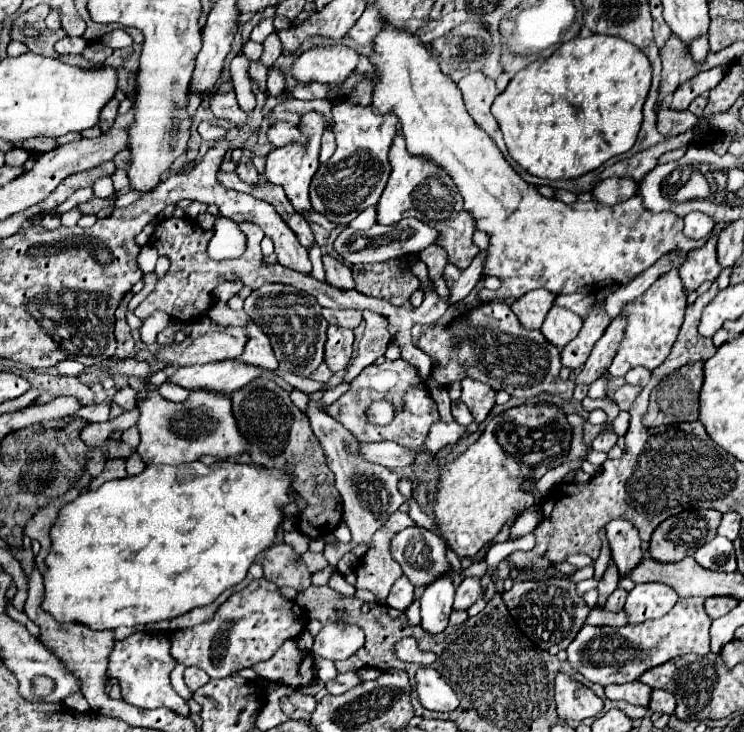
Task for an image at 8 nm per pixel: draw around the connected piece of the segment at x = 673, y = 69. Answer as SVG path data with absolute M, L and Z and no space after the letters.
M671 34L665 46L661 48L661 60L663 60L663 80L659 86L659 106L665 104L683 82L691 80L701 72L695 70L687 46L683 46L675 34Z

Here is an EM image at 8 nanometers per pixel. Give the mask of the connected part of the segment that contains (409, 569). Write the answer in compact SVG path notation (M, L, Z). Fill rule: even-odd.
M409 526L391 540L391 556L415 586L427 586L441 572L449 572L445 544L421 526Z

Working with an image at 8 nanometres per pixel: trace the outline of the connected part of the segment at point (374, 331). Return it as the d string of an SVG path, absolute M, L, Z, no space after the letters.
M363 310L363 318L367 322L367 330L363 334L363 340L359 342L359 356L357 360L351 364L349 372L345 374L345 382L351 382L355 376L359 376L359 372L373 364L379 356L385 354L385 348L391 342L391 334L387 330L387 318L383 314L371 312L371 310Z

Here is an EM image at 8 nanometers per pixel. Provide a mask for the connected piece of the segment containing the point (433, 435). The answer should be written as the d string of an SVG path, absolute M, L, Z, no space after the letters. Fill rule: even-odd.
M437 422L435 426L431 426L431 432L427 436L427 442L425 442L425 450L431 452L431 454L437 454L443 446L447 444L455 444L465 430L469 432L476 432L478 429L478 424L475 422L469 424L467 428L457 424L457 422L451 422L451 424L445 424L445 422Z

